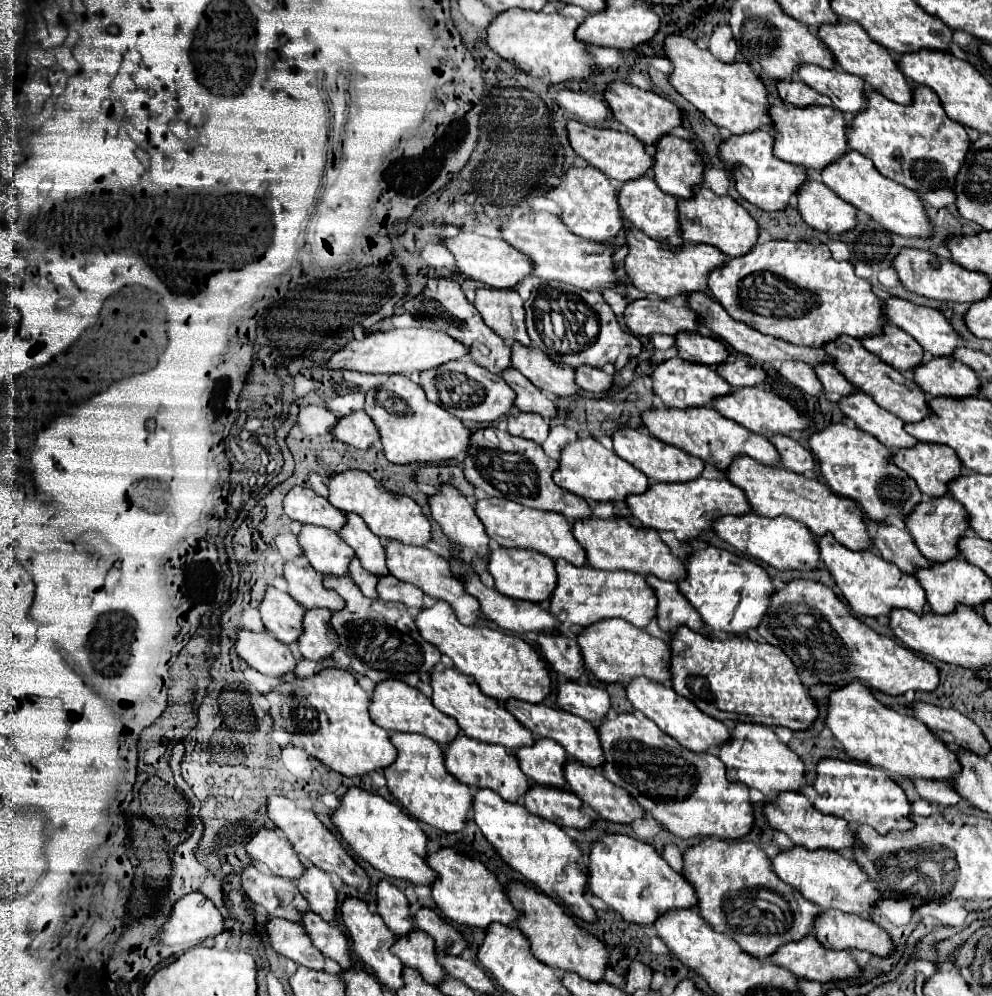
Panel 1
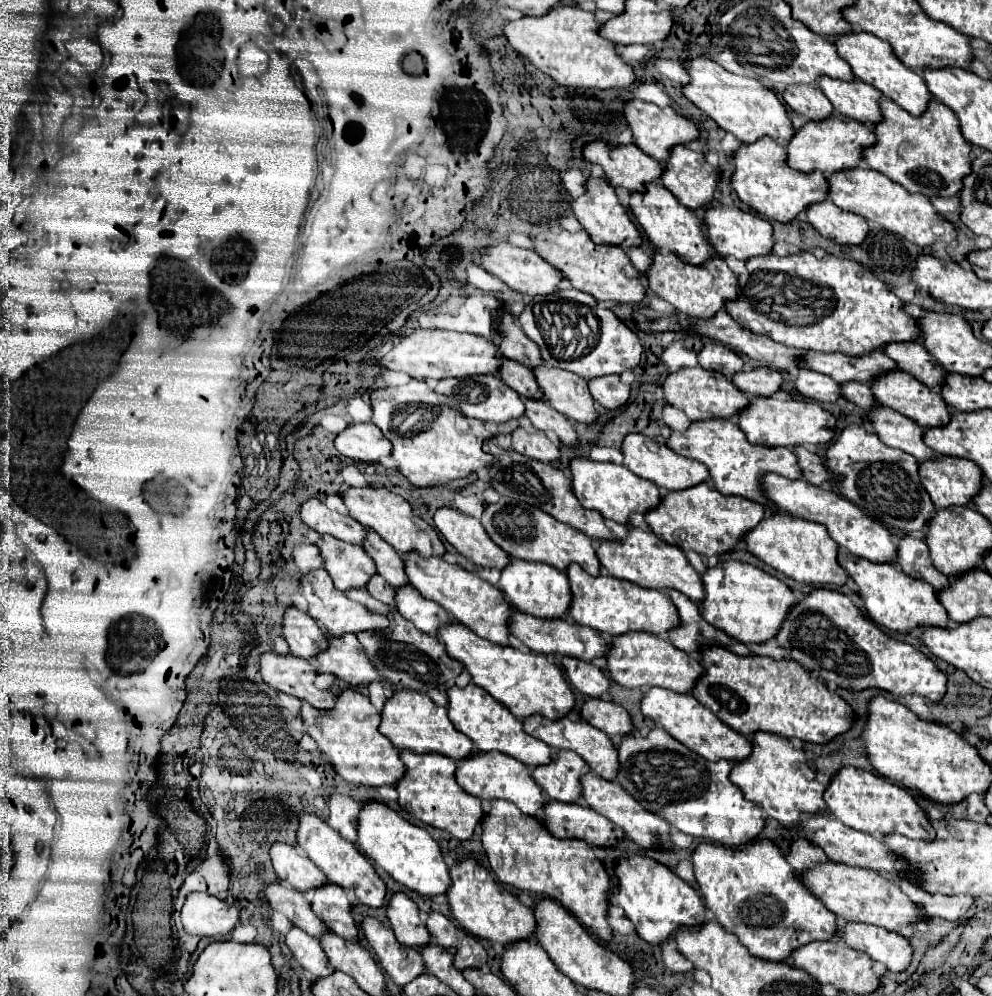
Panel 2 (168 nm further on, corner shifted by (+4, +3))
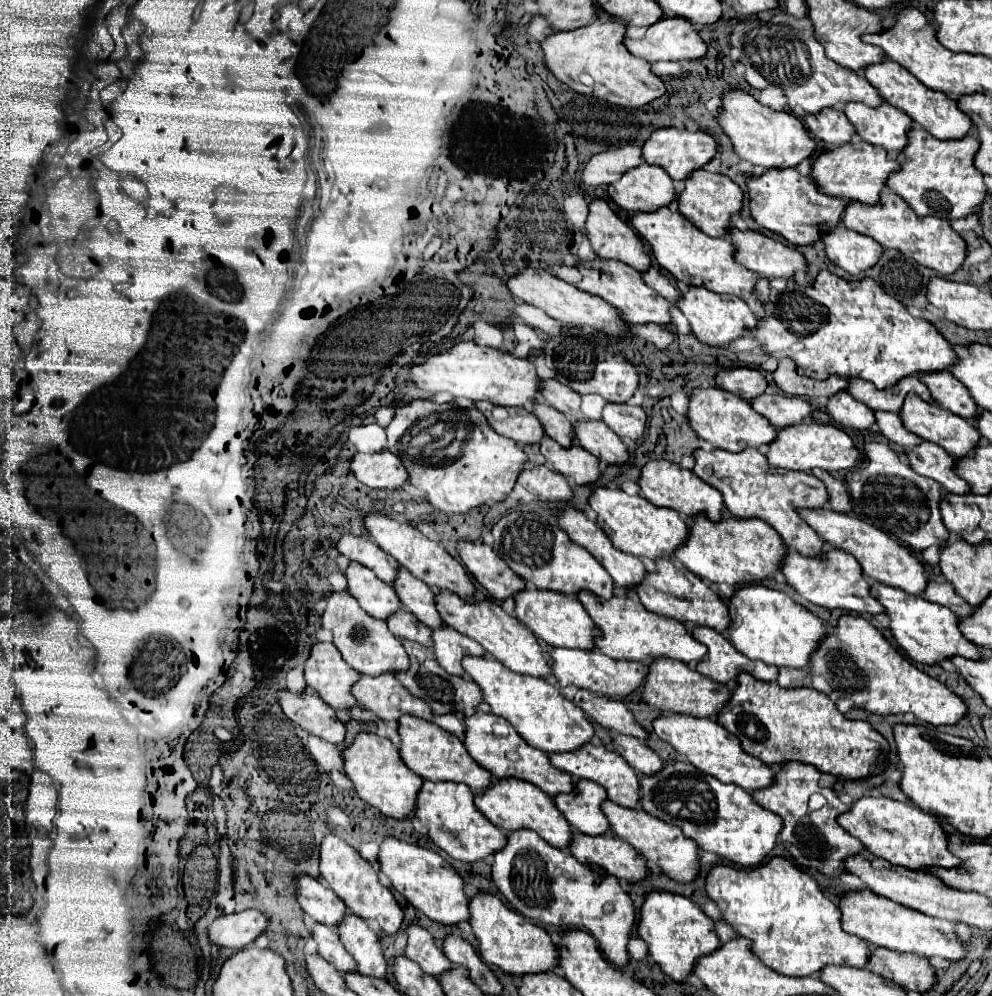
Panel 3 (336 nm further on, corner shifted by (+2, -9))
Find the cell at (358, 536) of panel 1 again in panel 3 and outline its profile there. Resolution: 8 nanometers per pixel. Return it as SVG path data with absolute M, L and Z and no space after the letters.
M401 569L401 573L397 575L397 581L393 583L393 589L401 597L403 609L413 613L423 625L427 625L429 629L445 627L445 623L435 607L435 593L429 585L425 585L423 581L413 577L407 569Z

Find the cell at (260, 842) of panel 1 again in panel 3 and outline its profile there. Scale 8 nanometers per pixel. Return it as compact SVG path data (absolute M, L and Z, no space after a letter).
M301 875L301 879L297 879L297 887L299 887L297 901L309 917L327 927L337 927L341 923L341 919L347 913L347 907L333 893L333 889L307 875Z

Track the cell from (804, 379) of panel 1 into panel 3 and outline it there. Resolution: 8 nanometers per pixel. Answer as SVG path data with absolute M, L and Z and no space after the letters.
M841 391L829 399L827 411L831 417L843 425L859 431L869 431L875 425L875 411L865 403L853 399L847 391Z

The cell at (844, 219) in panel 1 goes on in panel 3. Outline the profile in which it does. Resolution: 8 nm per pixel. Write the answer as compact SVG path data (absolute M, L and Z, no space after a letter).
M837 225L837 229L827 233L823 243L827 257L849 275L859 275L861 271L877 265L877 259L883 255L883 247L875 239L849 231L845 225Z

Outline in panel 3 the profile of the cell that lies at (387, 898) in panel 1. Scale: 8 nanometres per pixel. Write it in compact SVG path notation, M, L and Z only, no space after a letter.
M409 925L407 935L409 935L409 943L407 943L405 955L411 961L415 961L427 975L439 977L441 973L453 967L453 963L443 955L443 951L437 947L429 931L425 931L419 925Z

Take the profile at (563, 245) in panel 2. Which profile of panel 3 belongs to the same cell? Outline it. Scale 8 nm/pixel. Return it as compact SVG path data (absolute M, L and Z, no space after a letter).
M595 259L589 263L579 265L579 271L583 271L583 279L577 283L579 289L597 295L611 303L613 307L619 309L623 319L629 319L629 323L645 325L645 323L657 323L657 325L669 325L671 323L671 303L663 299L655 289L647 287L641 273L627 267L625 263L617 261L605 261L605 259Z

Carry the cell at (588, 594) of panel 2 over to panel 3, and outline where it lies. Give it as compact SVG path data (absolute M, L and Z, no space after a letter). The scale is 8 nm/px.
M581 591L579 597L581 605L589 613L589 617L595 621L595 625L603 631L603 637L597 639L597 649L611 659L625 659L625 661L639 661L649 663L653 659L665 657L675 659L685 665L697 665L707 657L707 647L693 639L693 635L685 629L685 625L677 623L675 619L655 615L643 607L643 603L637 599L637 595L625 595L625 597L611 597L609 601L597 599L597 595L589 591Z

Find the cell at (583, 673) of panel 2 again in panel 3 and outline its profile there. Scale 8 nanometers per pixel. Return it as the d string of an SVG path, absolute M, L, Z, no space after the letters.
M579 689L573 697L573 703L577 703L577 707L581 707L591 721L613 733L625 733L639 741L645 741L649 737L649 733L635 721L633 713L625 707L621 699L609 699Z

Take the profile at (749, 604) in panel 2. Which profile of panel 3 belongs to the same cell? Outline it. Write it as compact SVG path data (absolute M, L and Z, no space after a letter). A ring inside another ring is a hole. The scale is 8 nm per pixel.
M747 585L735 591L733 599L729 601L731 613L731 643L737 651L747 655L749 659L759 659L767 665L775 665L779 669L807 669L813 651L829 633L823 627L823 621L809 613L803 605L795 603L789 595L781 591L767 589L763 585ZM749 601L749 609L747 609Z

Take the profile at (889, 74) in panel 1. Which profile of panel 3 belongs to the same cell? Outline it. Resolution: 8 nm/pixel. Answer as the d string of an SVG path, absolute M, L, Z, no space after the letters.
M891 59L867 67L863 71L863 77L881 93L881 97L887 103L905 111L917 125L921 125L927 133L935 135L937 139L963 139L973 129L973 121L967 119L967 115L957 107L955 97L947 97L945 93L939 93L939 91L925 87L905 67L901 67L899 63L895 63Z

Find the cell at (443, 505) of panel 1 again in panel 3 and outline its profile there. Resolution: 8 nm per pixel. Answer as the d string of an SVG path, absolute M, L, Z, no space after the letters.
M465 541L459 545L459 555L467 571L489 591L495 601L503 601L507 597L515 597L527 585L525 581L505 567L505 561L493 553L493 549L485 543Z

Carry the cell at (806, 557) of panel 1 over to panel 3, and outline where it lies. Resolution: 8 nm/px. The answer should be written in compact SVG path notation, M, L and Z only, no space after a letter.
M831 549L823 557L815 557L815 559L797 553L787 553L785 563L781 565L781 573L787 577L789 585L813 605L821 605L825 609L841 609L857 615L885 613L881 603L875 597L871 597L871 581L863 577L861 565L853 555L845 551Z

